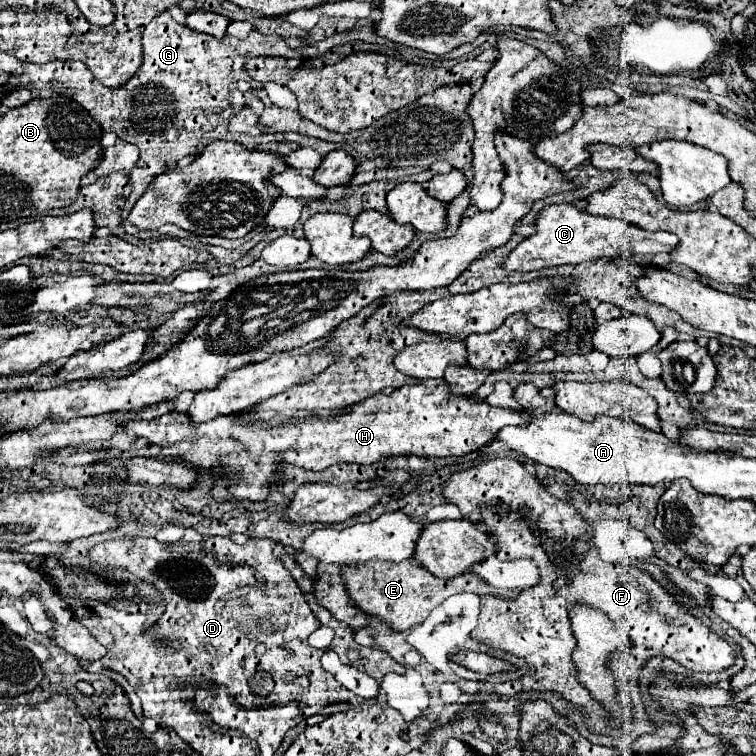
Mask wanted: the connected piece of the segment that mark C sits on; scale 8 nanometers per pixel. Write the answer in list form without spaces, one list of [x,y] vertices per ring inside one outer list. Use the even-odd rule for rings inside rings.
[[[551,204],[541,210],[537,222],[537,234],[525,238],[505,260],[505,270],[543,270],[561,264],[581,264],[597,258],[617,258],[617,256],[655,256],[659,252],[671,252],[679,238],[671,232],[647,232],[633,224],[617,218],[591,216],[573,204]]]

